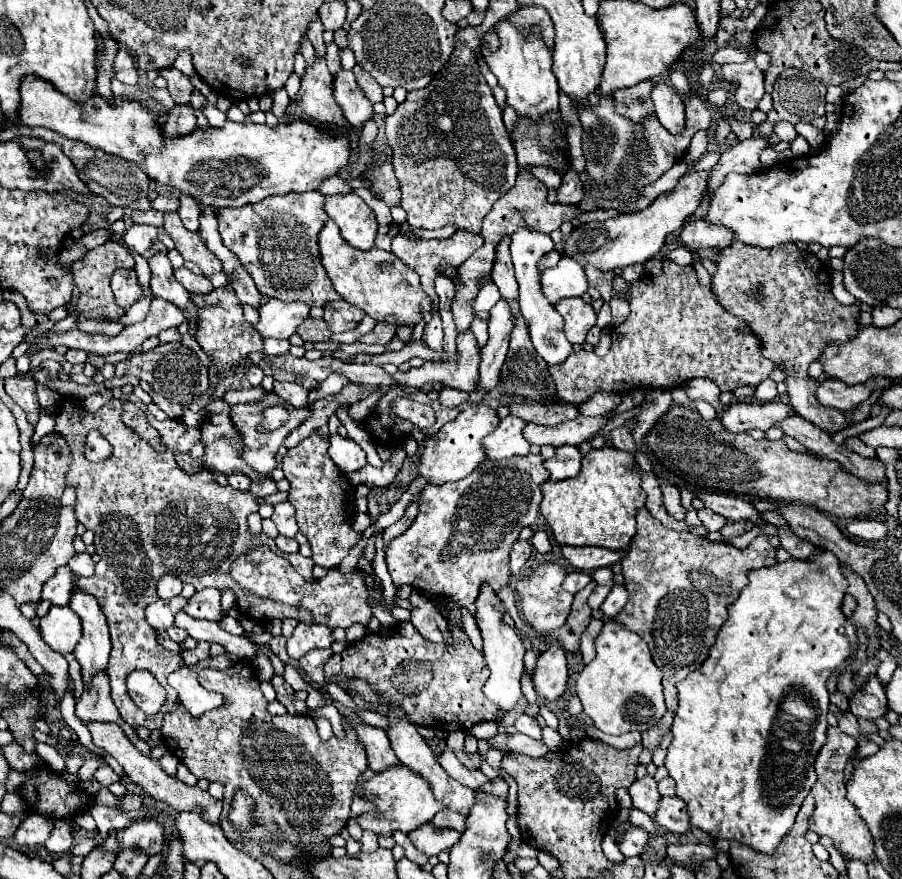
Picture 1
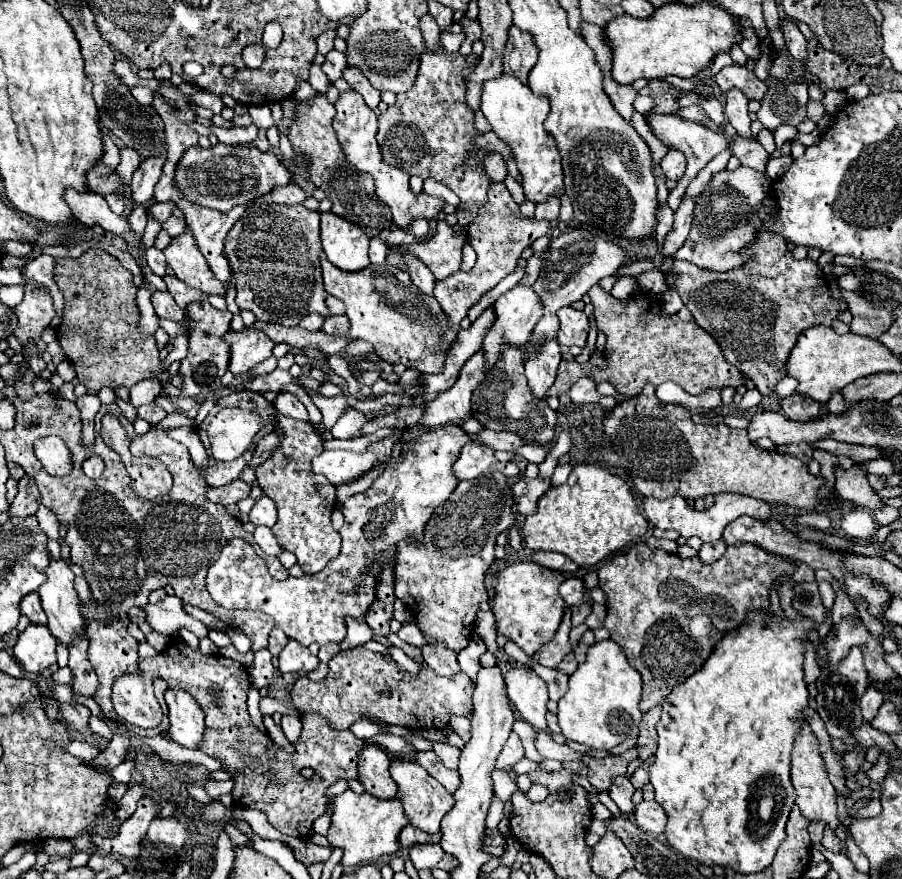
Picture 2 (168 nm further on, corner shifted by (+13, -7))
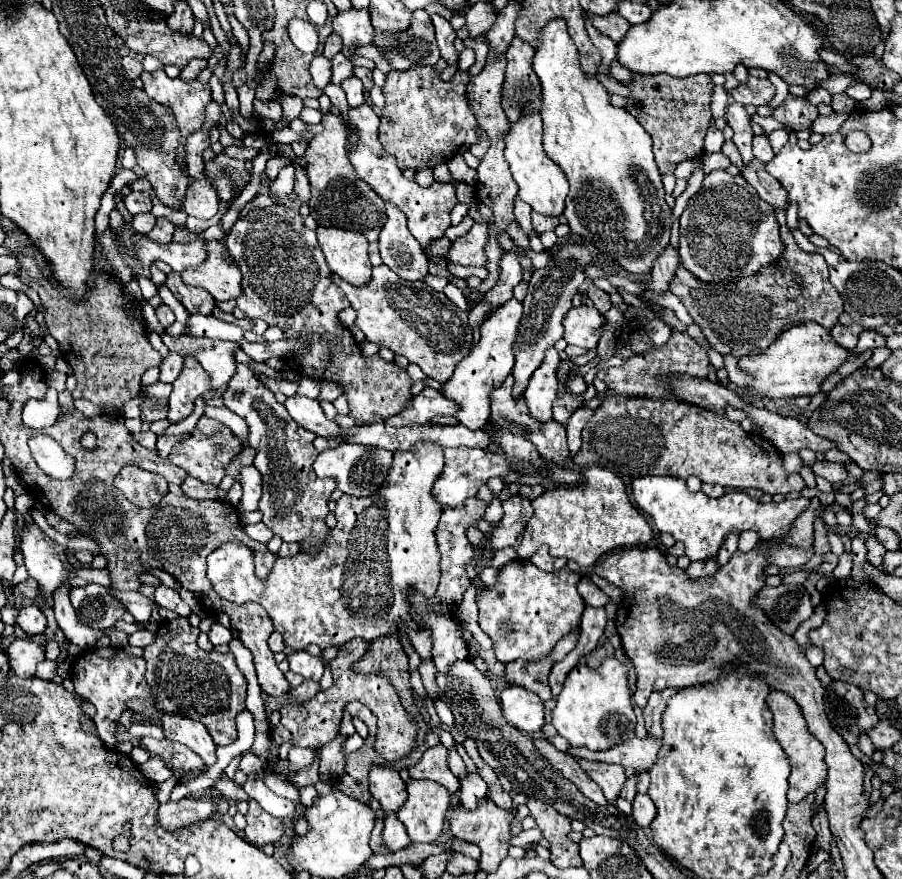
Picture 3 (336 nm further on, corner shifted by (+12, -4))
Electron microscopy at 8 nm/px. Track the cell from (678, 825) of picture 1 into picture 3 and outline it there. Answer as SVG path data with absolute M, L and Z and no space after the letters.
M638 793L632 801L632 817L638 827L648 827L656 815L656 807L648 795Z

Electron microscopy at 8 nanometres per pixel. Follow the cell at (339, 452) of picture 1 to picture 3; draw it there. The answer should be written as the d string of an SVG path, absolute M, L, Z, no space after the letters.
M342 443L342 445L334 447L334 449L322 451L316 457L316 461L314 461L314 471L316 471L318 477L332 477L332 479L336 479L336 487L342 493L346 493L346 495L370 497L386 481L390 465L392 465L392 451L370 449L370 447L364 447L364 445Z

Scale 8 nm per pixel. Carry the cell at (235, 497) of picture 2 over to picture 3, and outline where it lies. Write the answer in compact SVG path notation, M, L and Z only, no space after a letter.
M186 477L182 481L182 491L192 499L220 499L220 501L226 499L226 491L220 491L214 485L206 485L194 477Z

